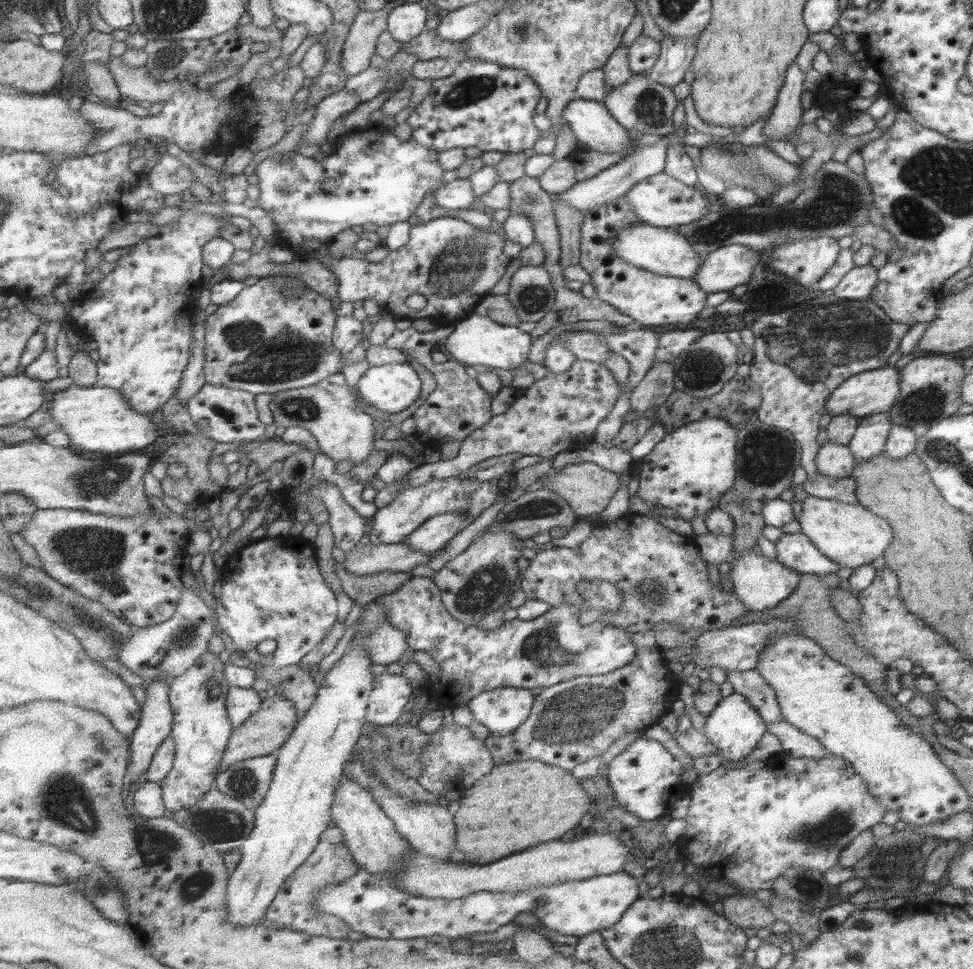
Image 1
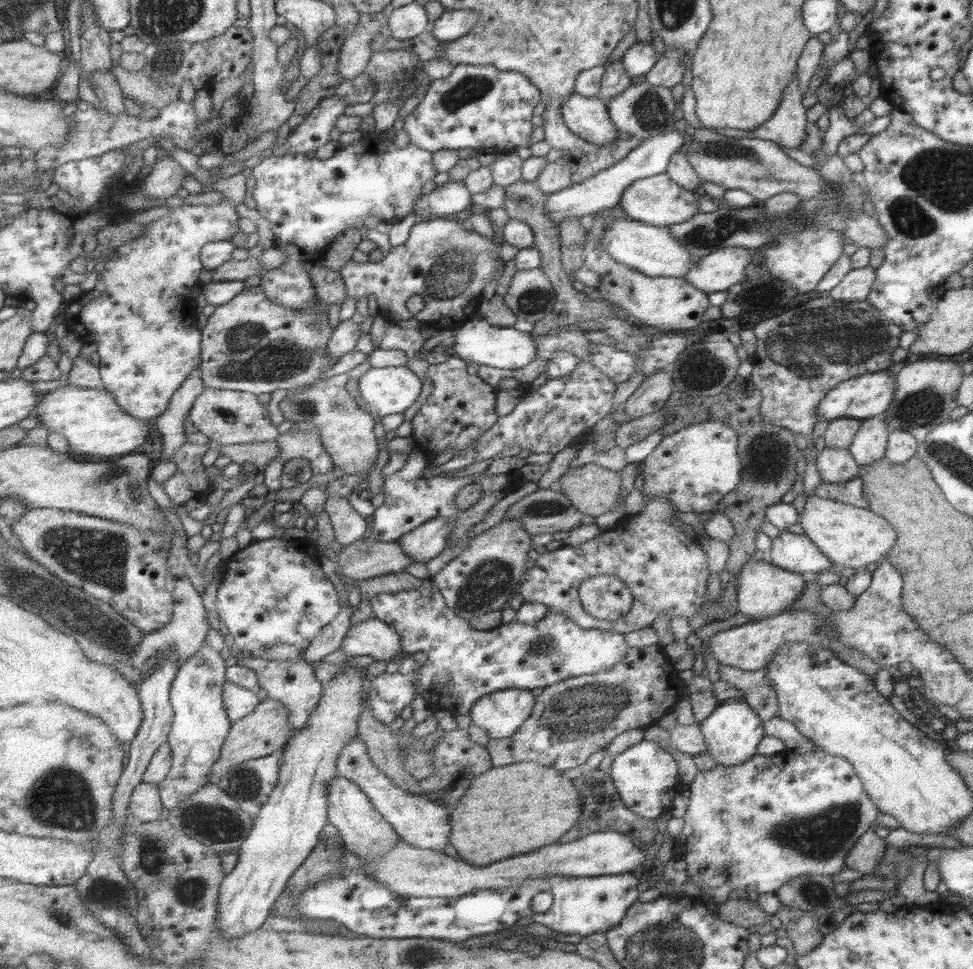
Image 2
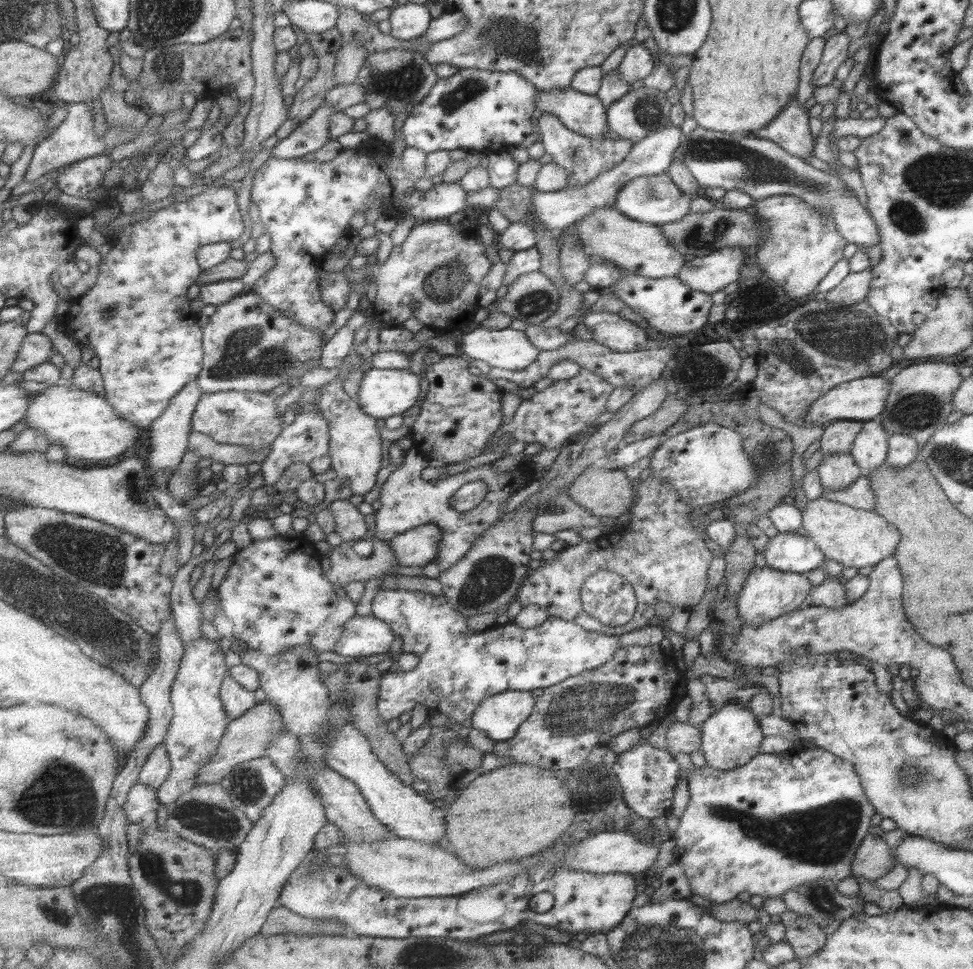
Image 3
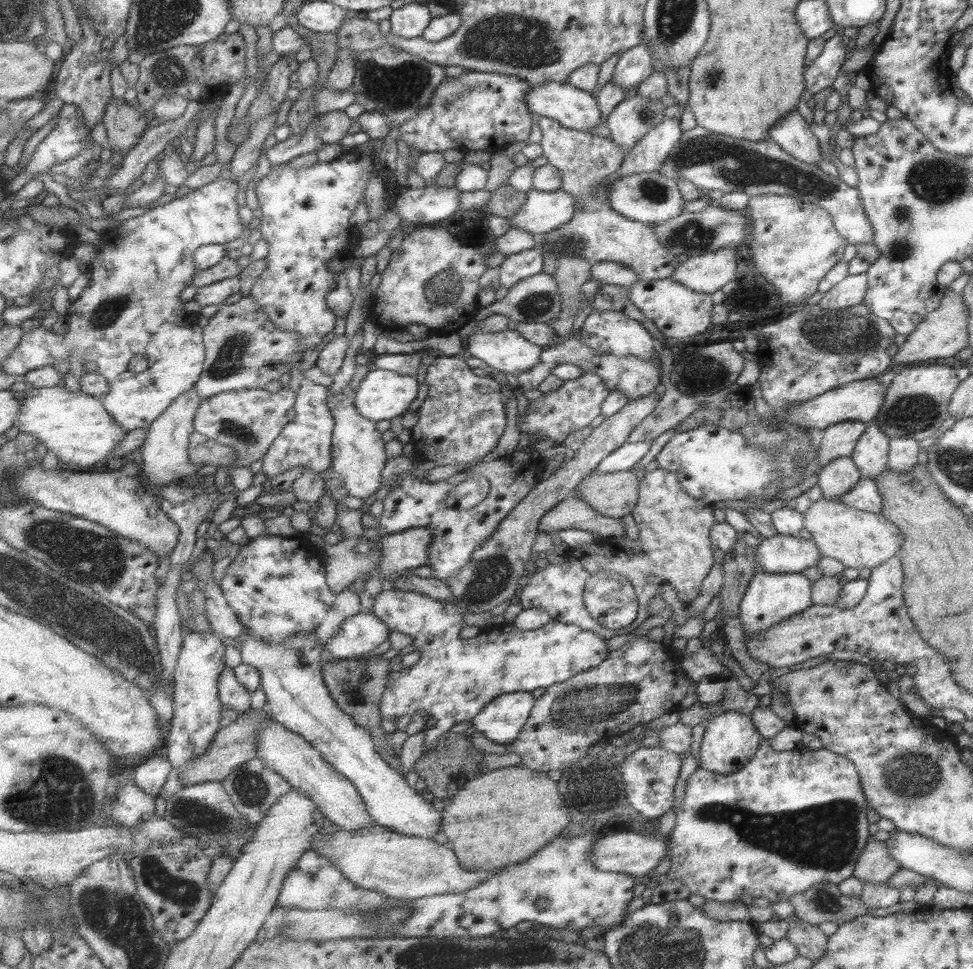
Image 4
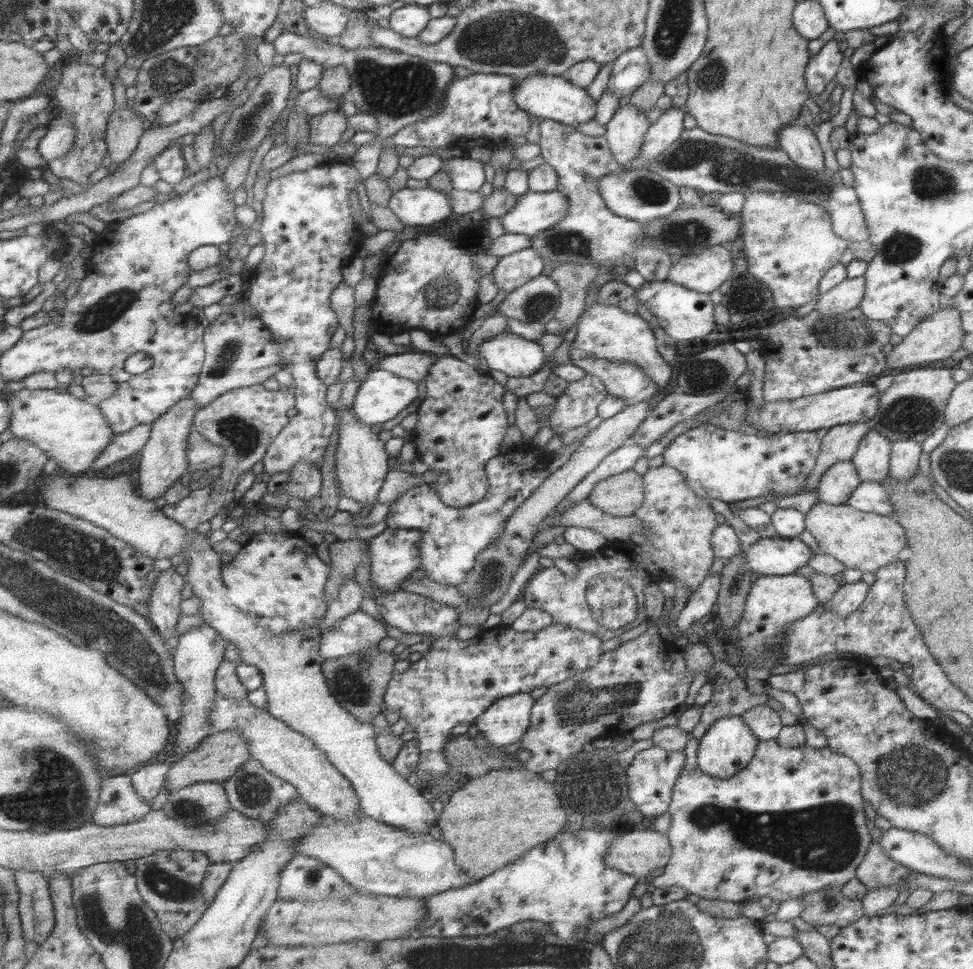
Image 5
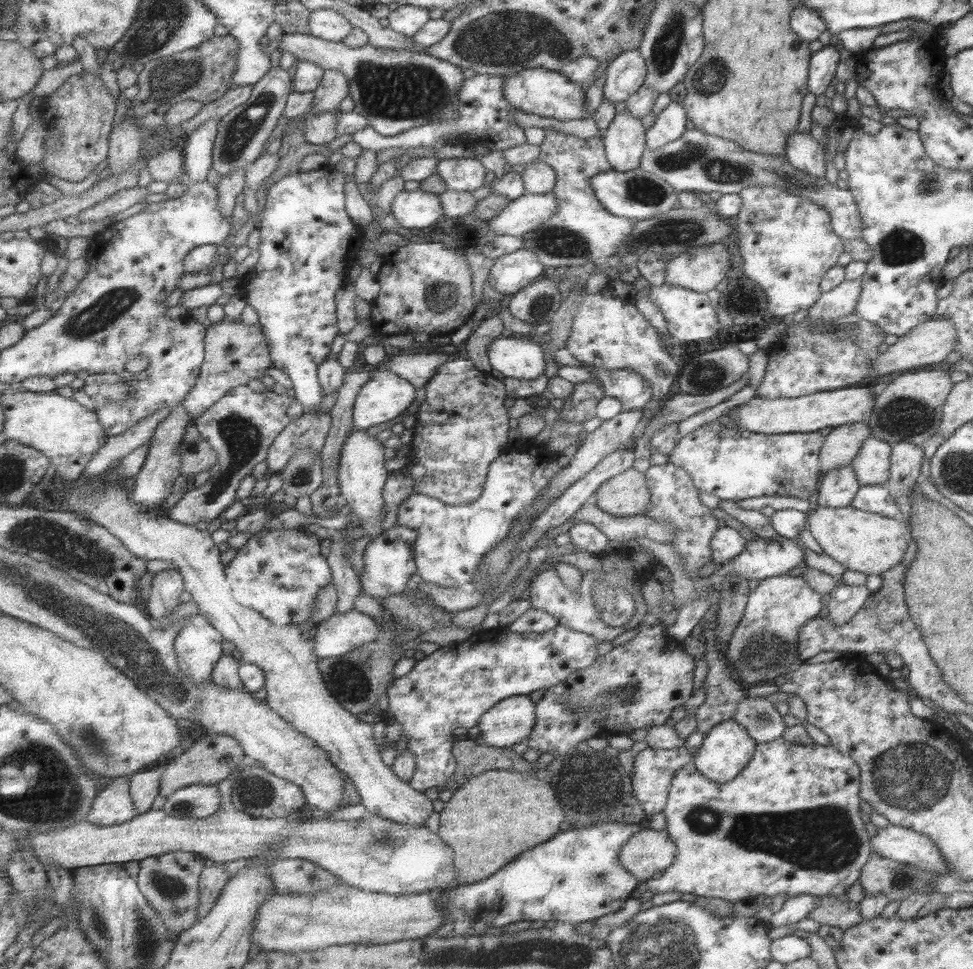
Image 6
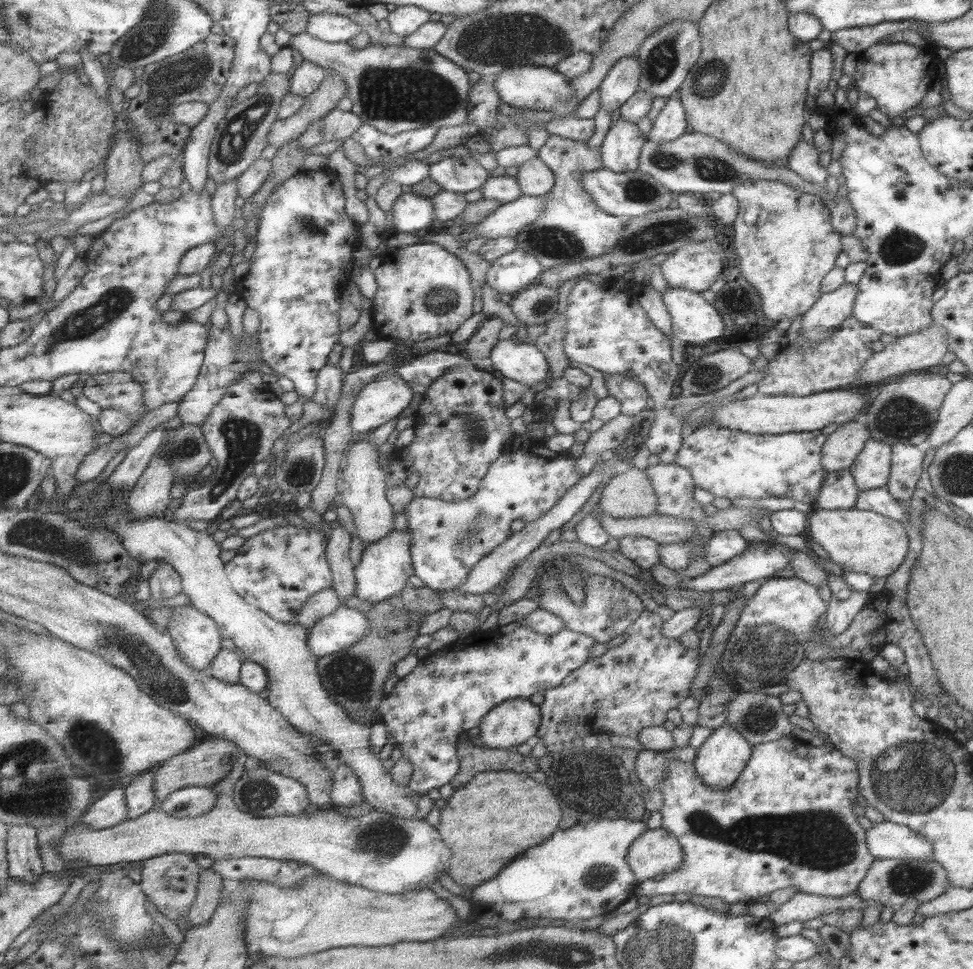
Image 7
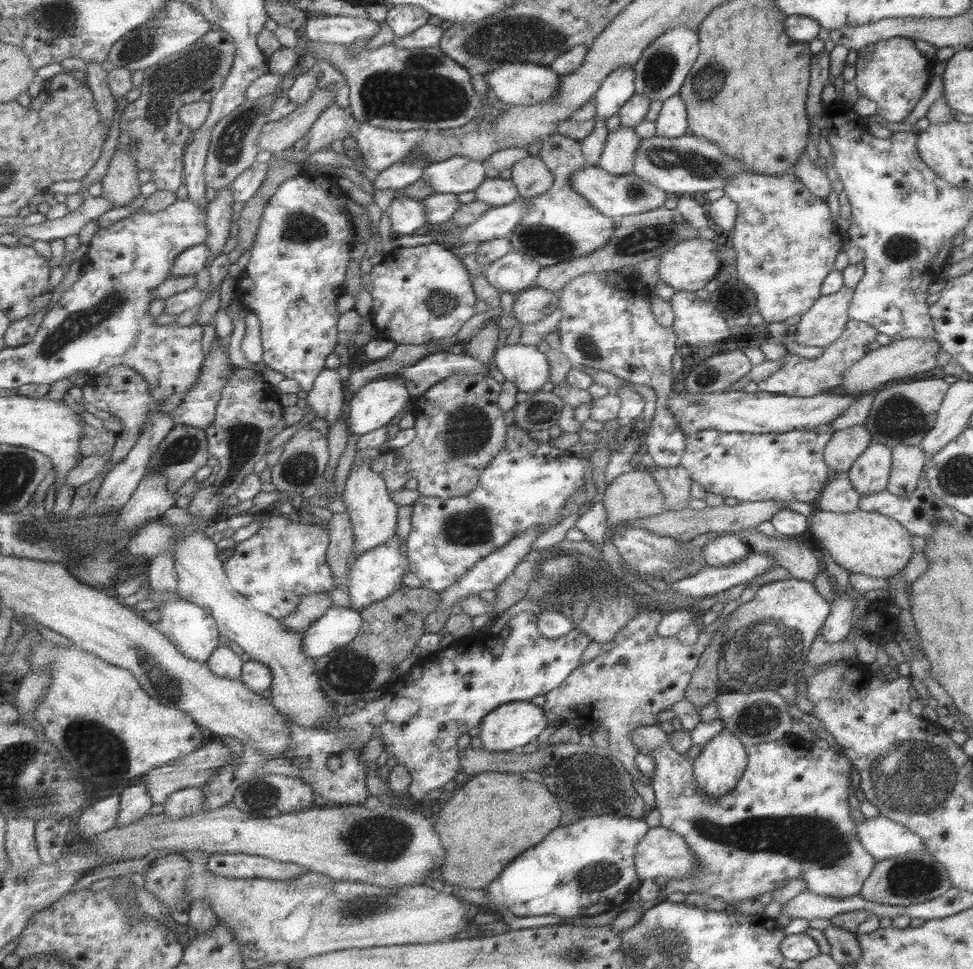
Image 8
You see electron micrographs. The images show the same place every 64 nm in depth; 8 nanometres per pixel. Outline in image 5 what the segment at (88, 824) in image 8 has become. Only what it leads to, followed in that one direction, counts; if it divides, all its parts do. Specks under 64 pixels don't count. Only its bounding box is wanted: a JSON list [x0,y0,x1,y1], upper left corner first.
[92,775,153,826]

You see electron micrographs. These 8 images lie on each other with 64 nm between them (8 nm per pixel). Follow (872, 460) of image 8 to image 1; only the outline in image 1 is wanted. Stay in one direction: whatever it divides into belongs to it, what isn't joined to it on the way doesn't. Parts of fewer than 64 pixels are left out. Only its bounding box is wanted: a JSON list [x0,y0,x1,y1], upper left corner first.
[846,413,891,460]

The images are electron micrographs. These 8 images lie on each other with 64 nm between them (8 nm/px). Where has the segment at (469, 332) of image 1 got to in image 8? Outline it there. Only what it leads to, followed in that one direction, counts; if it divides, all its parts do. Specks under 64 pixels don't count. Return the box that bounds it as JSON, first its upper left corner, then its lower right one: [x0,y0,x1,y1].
[493,344,552,395]

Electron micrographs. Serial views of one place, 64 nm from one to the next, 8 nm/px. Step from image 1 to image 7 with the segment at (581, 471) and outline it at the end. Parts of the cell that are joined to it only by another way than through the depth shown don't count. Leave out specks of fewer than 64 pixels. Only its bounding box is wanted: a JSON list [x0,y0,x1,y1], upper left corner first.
[598,467,657,518]

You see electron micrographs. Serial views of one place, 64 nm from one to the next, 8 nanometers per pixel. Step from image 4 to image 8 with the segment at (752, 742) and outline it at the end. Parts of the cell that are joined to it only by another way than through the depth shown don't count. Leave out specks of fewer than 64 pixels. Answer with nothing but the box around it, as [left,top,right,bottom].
[693,729,746,796]

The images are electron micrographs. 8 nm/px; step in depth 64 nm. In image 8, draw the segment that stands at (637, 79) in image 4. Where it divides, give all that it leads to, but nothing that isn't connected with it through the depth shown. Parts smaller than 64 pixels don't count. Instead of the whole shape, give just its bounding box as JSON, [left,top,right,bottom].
[594,66,634,119]

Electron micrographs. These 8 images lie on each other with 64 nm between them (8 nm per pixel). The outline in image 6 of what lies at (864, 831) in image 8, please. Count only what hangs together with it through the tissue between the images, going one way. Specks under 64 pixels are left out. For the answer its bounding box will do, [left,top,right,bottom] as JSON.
[870,824,951,875]

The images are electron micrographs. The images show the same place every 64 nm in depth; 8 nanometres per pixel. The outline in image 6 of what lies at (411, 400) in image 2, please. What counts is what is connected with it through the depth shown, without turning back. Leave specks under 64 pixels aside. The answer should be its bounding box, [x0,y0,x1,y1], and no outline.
[354,368,416,430]

